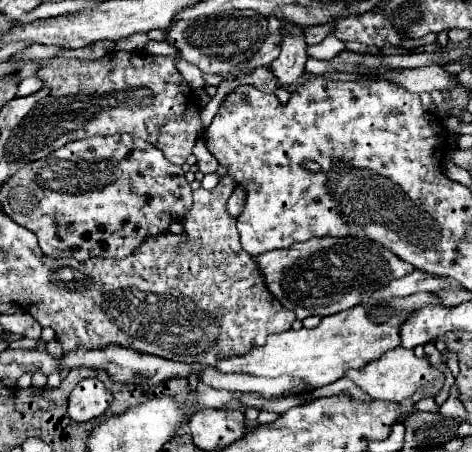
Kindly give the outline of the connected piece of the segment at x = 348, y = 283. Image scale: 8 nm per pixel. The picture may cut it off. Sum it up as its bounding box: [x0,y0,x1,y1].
[256,238,414,320]

